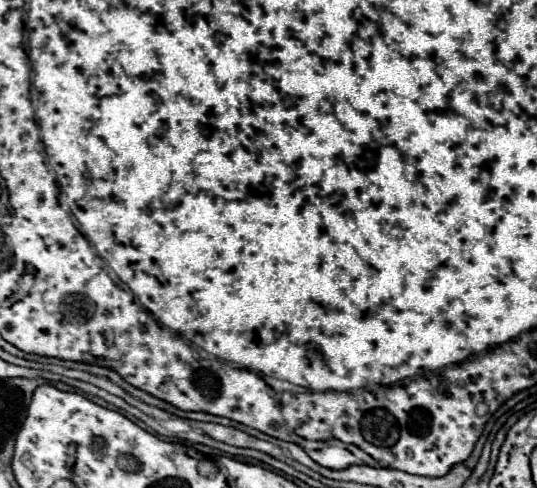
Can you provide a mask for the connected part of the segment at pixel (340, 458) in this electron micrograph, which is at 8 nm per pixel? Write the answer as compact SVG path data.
M326 446L320 450L308 450L308 456L312 460L316 460L318 464L326 466L326 468L336 468L342 470L346 466L354 466L354 464L362 464L360 458L356 458L350 450L338 448L338 446Z

